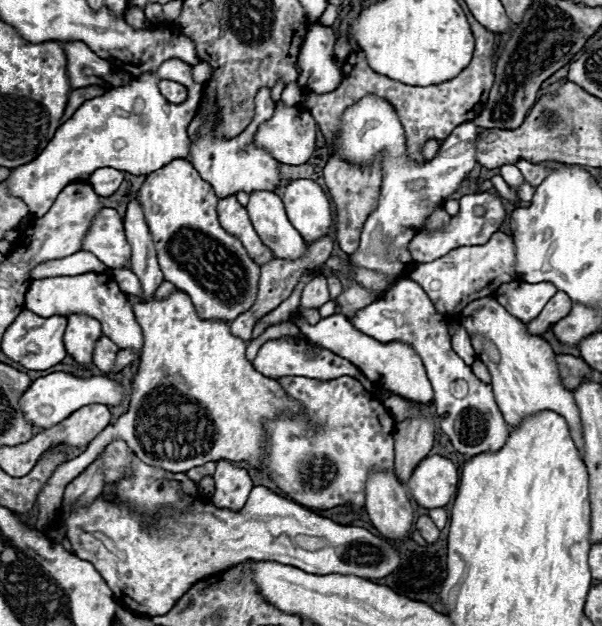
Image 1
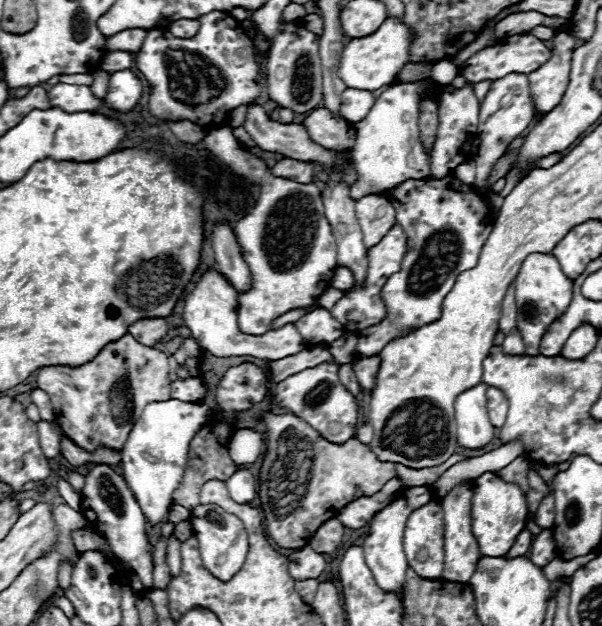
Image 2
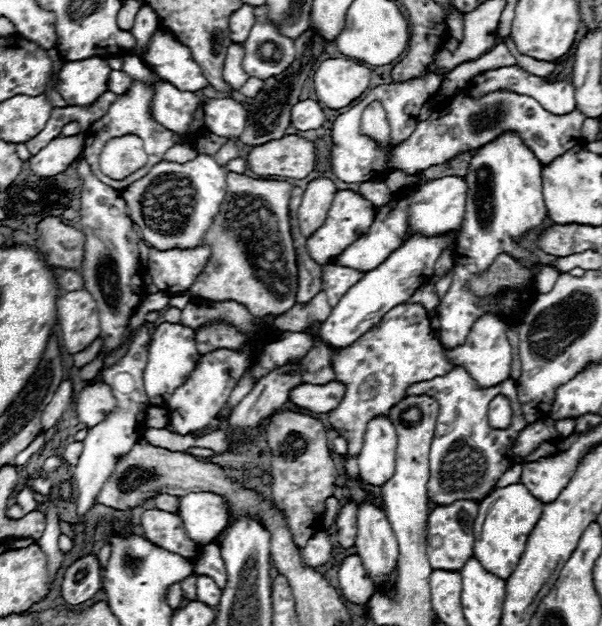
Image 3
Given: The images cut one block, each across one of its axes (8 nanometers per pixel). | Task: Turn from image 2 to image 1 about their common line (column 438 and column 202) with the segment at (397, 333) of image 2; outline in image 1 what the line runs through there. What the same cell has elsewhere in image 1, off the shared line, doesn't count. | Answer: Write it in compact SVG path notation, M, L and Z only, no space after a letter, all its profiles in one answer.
M172 160L148 174L138 192L138 202L144 210L164 280L186 292L202 318L234 320L256 302L260 266L252 262L236 236L228 236L220 228L216 220L218 196L188 160Z

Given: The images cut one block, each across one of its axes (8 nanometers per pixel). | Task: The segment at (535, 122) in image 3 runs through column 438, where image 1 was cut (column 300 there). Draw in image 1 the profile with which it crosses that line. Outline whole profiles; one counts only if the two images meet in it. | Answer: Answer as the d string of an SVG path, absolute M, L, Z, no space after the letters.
M282 100L276 102L276 110L272 118L262 122L258 126L258 132L254 134L254 144L258 148L266 150L280 164L290 164L290 166L308 162L308 158L314 152L314 142L316 142L316 120L312 118L312 114L302 104L284 106Z

